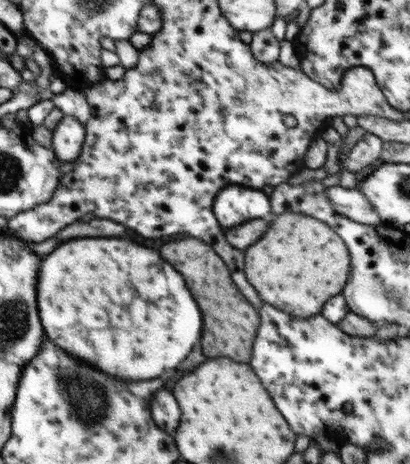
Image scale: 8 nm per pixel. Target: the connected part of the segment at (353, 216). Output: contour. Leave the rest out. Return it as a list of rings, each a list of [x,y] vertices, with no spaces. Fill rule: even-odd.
[[[340,185],[328,187],[326,196],[328,196],[334,210],[348,219],[356,221],[356,223],[371,226],[385,224],[378,216],[378,212],[374,210],[374,206],[366,200],[359,187],[354,189],[348,189]]]

